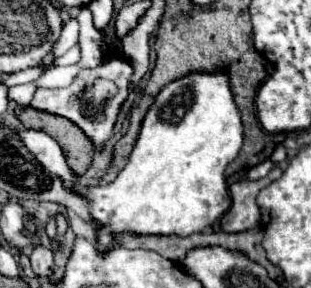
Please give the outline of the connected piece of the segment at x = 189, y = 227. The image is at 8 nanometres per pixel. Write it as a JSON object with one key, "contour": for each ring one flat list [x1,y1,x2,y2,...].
{"contour":[[222,71,192,73,168,83,144,117,128,165,104,187,78,187,60,145,44,131,20,127,16,133,44,169,56,175,66,189,88,199,90,215,96,221,98,251,102,253,114,249,114,237,122,233,176,237,200,233,232,203,224,171,242,147,242,121,228,87,228,75]]}

